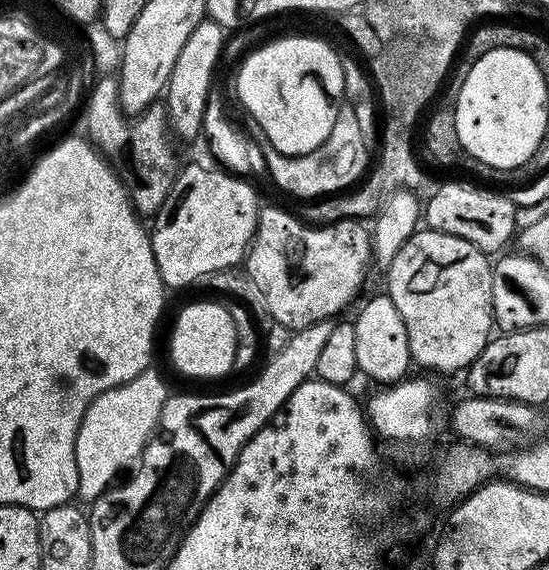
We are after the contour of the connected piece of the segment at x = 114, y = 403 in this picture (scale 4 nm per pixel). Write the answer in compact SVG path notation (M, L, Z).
M146 369L142 375L105 391L89 406L79 425L75 461L79 469L80 498L86 501L100 499L110 490L113 478L125 466L136 464L145 450L146 443L157 430L157 422L167 398L165 383L153 372Z

